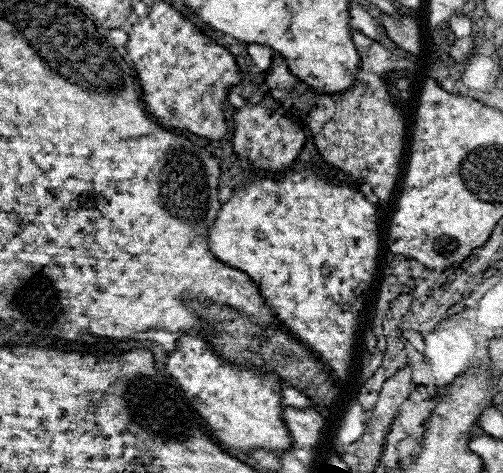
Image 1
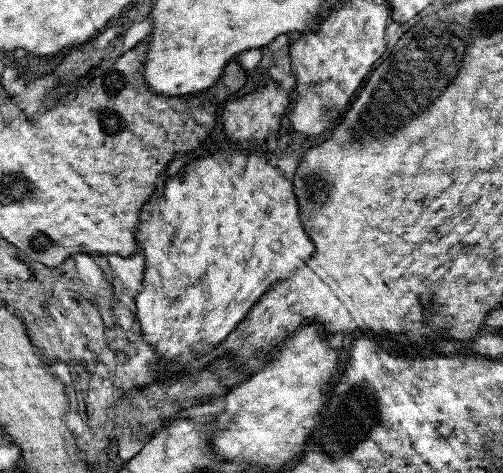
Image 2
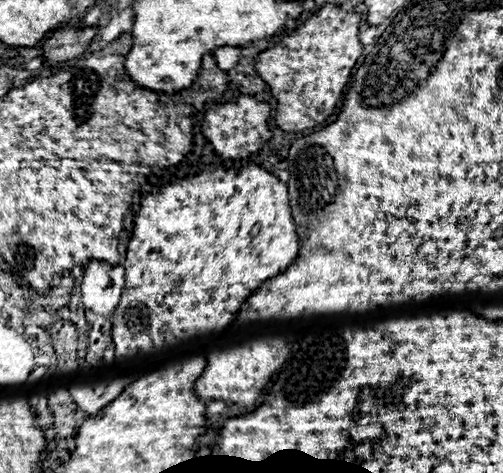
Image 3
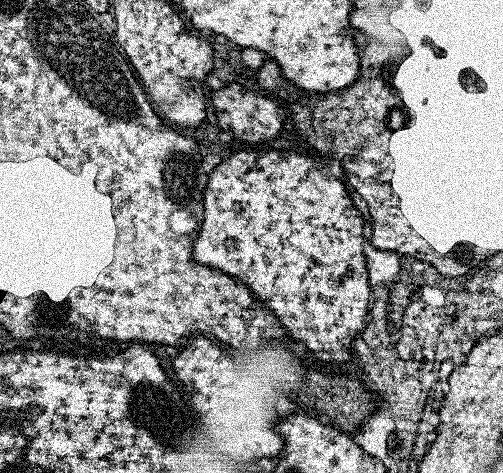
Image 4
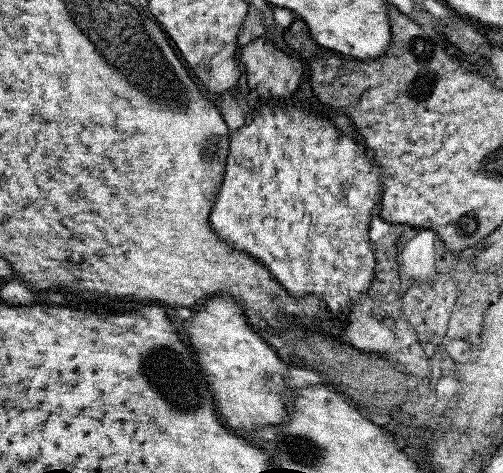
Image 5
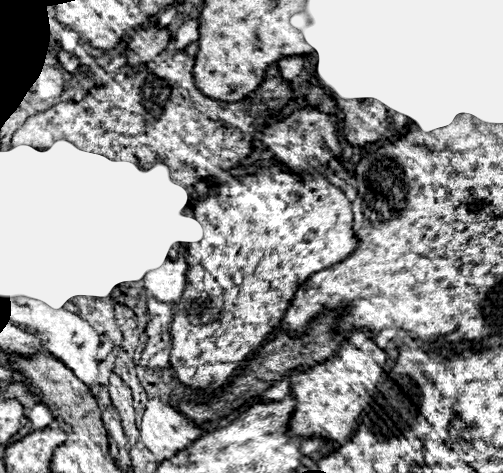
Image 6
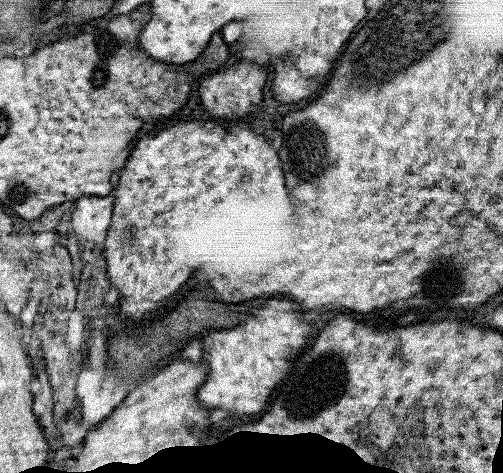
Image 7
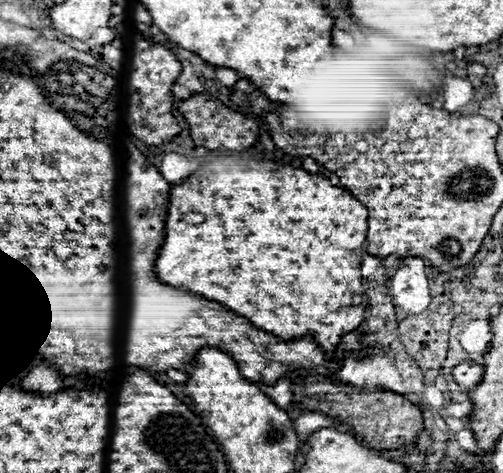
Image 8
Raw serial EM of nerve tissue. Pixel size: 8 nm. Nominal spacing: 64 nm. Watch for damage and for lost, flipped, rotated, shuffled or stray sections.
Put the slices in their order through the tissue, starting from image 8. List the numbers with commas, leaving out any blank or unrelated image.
8, 5, 2, 4, 7, 3, 6, 1

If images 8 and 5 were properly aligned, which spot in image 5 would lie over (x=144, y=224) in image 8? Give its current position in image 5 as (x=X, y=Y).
(x=207, y=165)

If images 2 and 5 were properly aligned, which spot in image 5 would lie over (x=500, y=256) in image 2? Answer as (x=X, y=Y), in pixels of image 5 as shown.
(x=0, y=210)

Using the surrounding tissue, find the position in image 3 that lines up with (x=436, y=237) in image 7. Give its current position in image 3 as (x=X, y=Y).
(x=425, y=278)

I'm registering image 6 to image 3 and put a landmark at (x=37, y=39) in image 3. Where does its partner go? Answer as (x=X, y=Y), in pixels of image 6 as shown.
(x=114, y=43)

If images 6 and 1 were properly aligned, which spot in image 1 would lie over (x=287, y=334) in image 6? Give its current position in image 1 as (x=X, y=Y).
(x=273, y=335)

